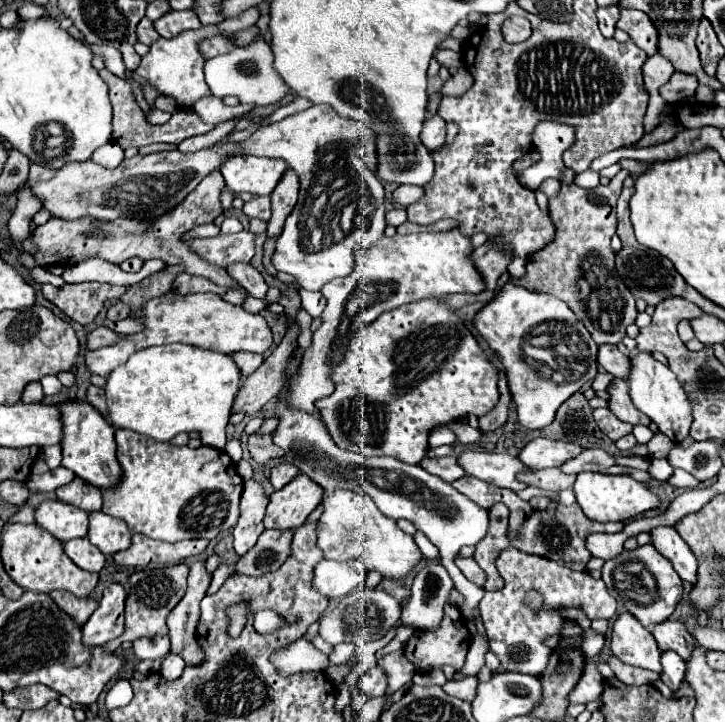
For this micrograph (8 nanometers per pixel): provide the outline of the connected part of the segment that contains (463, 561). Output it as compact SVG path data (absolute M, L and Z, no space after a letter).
M455 555L455 565L461 569L461 573L463 573L469 581L473 581L473 583L477 583L477 585L483 587L483 569L475 563L473 557Z

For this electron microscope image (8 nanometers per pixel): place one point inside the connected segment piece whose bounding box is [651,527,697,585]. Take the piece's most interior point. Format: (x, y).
(666, 540)

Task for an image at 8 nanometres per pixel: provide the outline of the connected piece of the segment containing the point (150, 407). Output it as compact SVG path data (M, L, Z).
M171 343L133 353L105 385L109 419L115 427L169 441L177 433L201 433L202 445L223 450L231 405L241 387L241 371L231 355Z

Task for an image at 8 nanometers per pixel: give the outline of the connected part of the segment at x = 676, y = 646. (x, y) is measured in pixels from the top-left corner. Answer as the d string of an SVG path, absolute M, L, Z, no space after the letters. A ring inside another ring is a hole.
M679 621L659 623L651 629L651 633L657 639L661 651L675 651L681 659L685 659L685 661L691 659L691 653L695 649L695 641L683 623L679 623Z

